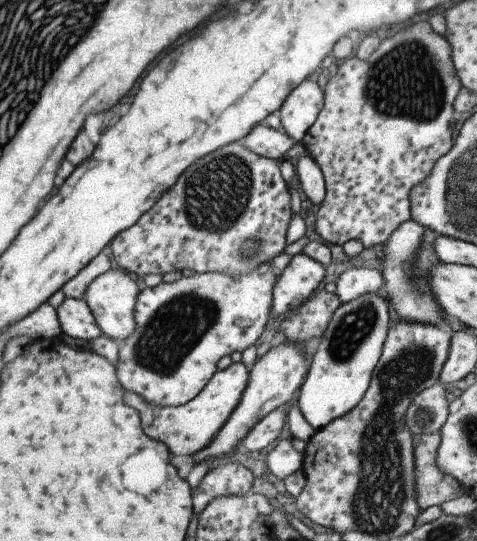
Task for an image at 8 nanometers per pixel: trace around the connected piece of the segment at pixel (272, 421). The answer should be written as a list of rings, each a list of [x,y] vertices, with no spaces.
[[[277,408],[266,414],[255,426],[251,427],[246,438],[238,445],[239,449],[259,451],[269,446],[271,442],[275,442],[285,424],[285,416],[283,408]]]

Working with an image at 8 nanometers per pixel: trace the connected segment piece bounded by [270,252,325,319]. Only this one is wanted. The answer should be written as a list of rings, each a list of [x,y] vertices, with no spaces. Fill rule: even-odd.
[[[302,252],[293,255],[274,282],[270,318],[297,308],[323,280],[323,267]]]

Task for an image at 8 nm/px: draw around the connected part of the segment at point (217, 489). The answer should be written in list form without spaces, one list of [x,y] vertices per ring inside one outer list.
[[[239,463],[223,464],[211,472],[207,470],[199,488],[191,491],[192,514],[199,514],[215,497],[249,492],[252,480],[251,471]]]

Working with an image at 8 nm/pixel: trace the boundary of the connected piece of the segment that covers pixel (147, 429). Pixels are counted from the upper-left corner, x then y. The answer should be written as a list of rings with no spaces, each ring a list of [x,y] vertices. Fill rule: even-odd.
[[[231,363],[224,370],[216,370],[206,385],[185,404],[174,407],[152,407],[135,393],[125,391],[122,396],[123,404],[137,411],[141,428],[145,436],[164,444],[169,452],[179,456],[191,456],[201,448],[206,447],[209,441],[218,433],[219,427],[234,411],[239,397],[246,387],[248,372],[240,363]]]

